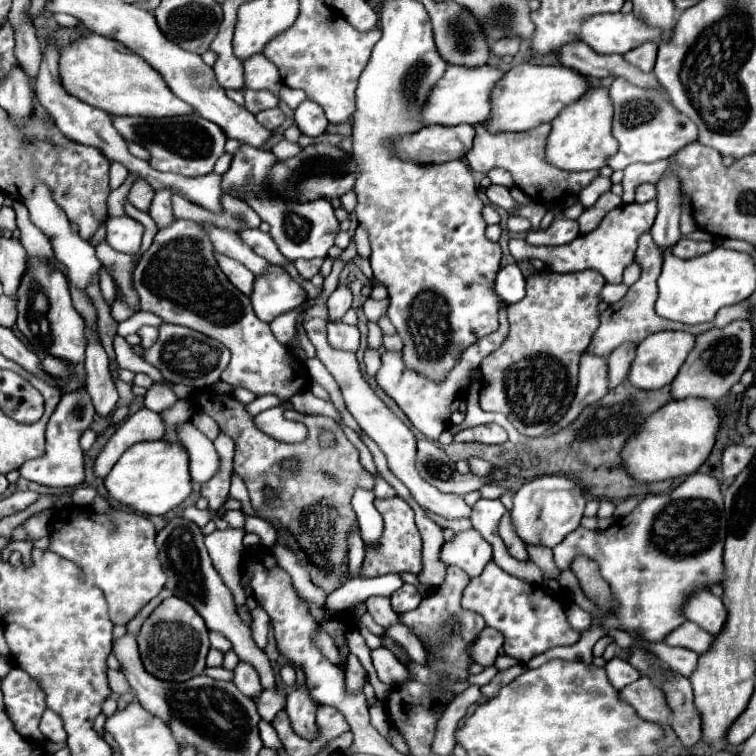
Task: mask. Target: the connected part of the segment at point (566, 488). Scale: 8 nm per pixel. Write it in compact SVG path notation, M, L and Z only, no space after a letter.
M543 475L537 479L527 481L515 495L513 495L513 509L511 519L515 523L517 535L529 545L545 545L555 547L559 545L573 529L579 527L579 521L585 511L585 491L583 487L565 477L565 475Z

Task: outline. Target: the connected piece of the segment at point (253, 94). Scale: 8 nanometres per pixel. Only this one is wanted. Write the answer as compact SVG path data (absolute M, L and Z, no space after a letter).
M245 89L245 109L251 111L253 115L265 109L277 107L277 97L269 91L249 91Z

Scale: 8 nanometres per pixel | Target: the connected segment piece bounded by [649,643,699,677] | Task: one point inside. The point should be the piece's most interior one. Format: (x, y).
(682, 660)

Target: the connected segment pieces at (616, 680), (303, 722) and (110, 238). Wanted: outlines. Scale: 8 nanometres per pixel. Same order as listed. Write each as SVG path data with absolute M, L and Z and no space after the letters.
M621 657L611 659L611 661L605 665L605 671L607 671L609 683L611 683L617 691L623 689L625 685L629 685L629 683L633 683L633 681L639 679L639 671L637 671L631 663L627 663L625 659L621 659Z
M295 689L287 697L285 711L289 715L289 723L295 731L295 735L299 735L303 739L317 739L317 735L319 735L319 729L315 725L317 703L311 699L307 689Z
M127 215L121 217L109 217L107 223L107 243L121 253L133 255L141 247L141 237L143 237L143 225Z

